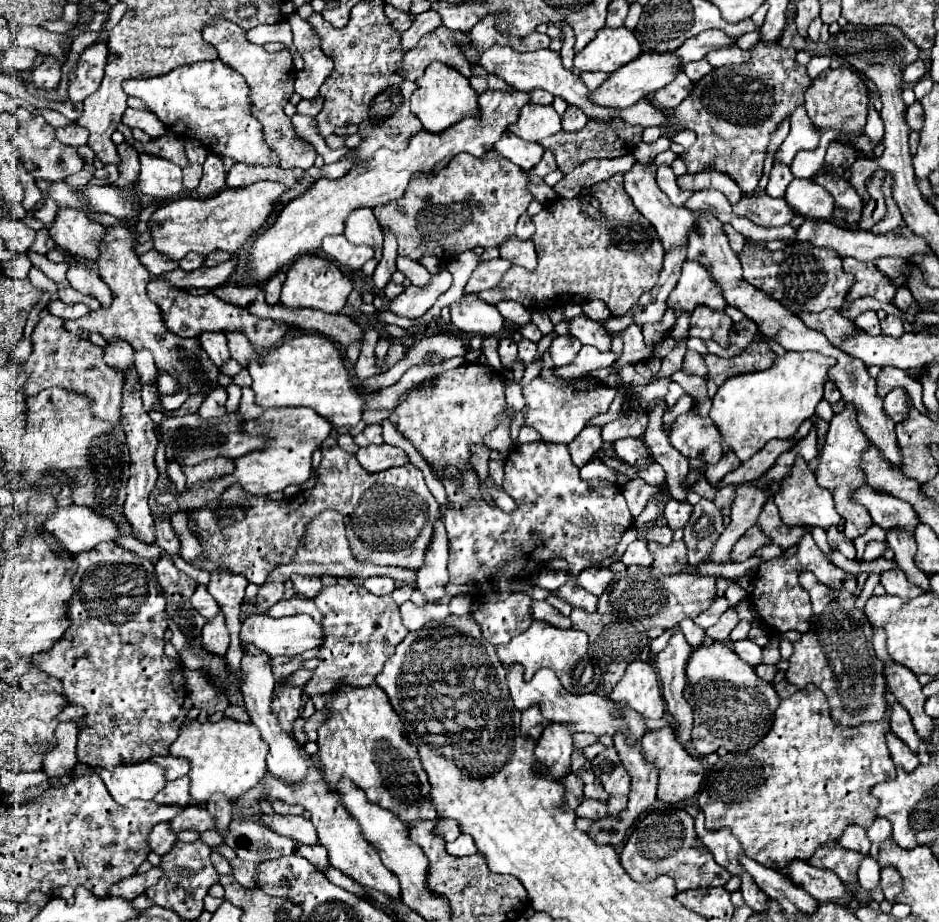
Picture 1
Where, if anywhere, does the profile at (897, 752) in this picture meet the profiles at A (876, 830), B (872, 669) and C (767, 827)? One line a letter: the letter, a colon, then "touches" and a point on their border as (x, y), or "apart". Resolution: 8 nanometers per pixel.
A: apart
B: apart
C: touches (889, 750)

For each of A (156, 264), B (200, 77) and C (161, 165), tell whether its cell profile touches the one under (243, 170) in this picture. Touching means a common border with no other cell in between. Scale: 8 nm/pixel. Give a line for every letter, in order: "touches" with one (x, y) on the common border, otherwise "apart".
A: apart
B: touches (245, 163)
C: apart

